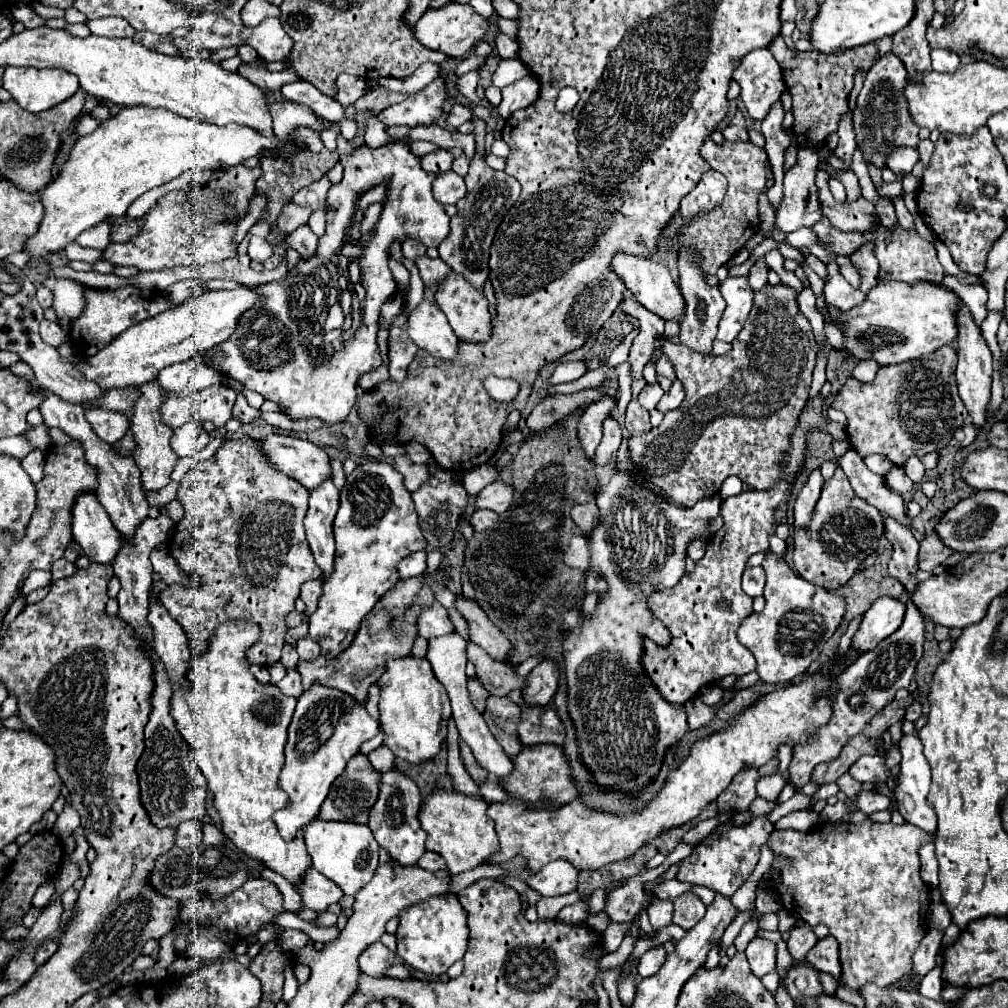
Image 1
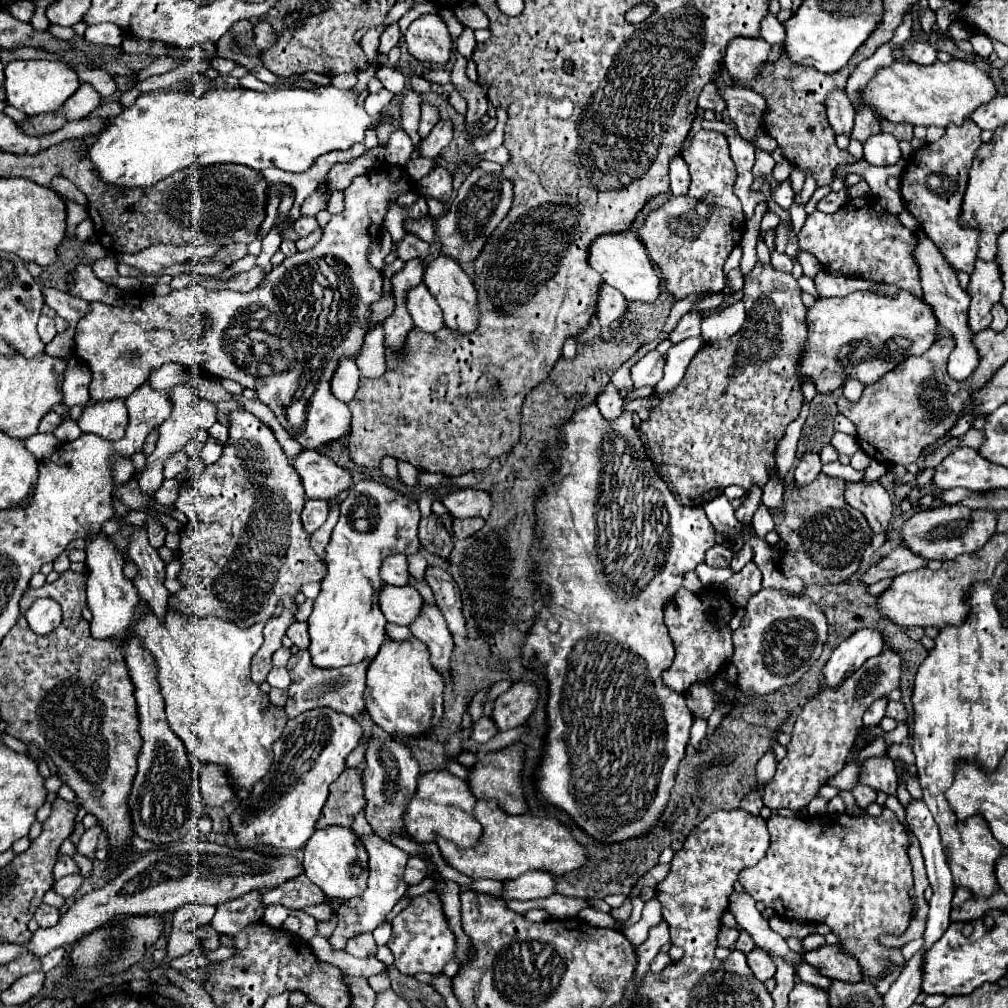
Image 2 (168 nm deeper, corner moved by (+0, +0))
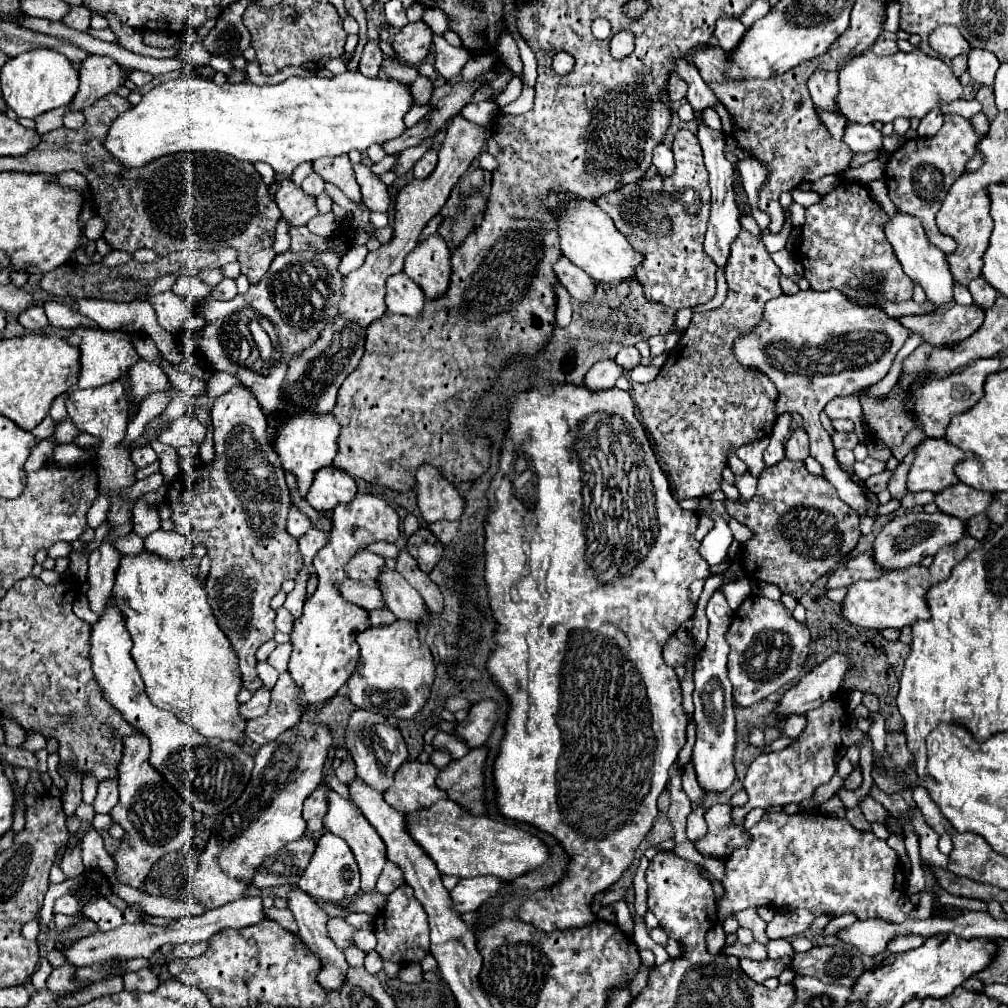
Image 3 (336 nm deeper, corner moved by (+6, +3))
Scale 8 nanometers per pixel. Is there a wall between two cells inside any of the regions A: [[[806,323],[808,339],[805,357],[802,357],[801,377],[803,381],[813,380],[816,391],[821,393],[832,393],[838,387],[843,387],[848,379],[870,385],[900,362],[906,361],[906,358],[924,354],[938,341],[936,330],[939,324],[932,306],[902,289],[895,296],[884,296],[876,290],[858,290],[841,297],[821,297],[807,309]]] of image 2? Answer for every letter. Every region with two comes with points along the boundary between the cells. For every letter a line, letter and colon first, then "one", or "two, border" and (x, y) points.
A: one

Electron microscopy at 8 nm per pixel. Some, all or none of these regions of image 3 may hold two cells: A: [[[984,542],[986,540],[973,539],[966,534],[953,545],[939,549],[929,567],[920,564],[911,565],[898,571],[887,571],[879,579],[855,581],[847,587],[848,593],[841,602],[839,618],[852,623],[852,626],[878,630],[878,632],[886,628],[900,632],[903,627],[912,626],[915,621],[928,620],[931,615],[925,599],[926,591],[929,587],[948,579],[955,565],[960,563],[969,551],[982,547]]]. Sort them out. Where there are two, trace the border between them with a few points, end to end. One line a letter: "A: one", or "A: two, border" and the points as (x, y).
A: one

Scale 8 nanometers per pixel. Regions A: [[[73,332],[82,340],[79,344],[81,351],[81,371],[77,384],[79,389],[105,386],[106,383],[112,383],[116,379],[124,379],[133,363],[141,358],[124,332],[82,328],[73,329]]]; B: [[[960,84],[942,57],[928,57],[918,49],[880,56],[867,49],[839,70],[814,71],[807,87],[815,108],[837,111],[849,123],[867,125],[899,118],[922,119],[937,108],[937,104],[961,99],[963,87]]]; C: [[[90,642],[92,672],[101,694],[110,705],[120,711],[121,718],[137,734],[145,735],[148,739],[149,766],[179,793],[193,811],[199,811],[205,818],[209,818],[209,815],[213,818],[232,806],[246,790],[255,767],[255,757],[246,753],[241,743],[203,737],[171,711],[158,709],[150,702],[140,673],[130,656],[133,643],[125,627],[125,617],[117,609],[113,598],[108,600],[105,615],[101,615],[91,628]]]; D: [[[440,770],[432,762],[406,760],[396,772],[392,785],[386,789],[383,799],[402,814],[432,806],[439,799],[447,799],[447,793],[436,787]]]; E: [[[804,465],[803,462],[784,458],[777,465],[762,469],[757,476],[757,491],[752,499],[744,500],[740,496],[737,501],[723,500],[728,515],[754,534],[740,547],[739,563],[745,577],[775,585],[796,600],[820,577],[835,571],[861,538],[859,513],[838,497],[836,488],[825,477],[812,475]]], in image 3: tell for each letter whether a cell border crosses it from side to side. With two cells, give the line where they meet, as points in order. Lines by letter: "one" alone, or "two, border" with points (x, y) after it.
A: one
B: two, border (838, 70), (838, 90), (835, 97), (837, 110)
C: one
D: one
E: one

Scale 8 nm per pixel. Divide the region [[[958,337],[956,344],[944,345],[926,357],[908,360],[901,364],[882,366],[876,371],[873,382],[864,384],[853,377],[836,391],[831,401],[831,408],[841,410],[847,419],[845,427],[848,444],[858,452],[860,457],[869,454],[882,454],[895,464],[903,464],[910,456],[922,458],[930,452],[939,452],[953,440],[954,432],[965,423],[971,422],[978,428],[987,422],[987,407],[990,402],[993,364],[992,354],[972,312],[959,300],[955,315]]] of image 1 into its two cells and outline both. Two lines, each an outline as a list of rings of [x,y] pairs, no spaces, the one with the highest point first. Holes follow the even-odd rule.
[[[959,300],[955,319],[958,327],[958,337],[955,344],[955,349],[957,351],[957,366],[955,367],[954,377],[956,378],[960,398],[969,414],[969,421],[972,425],[981,428],[987,422],[986,409],[991,398],[990,387],[993,374],[993,356],[986,341],[982,338],[981,329],[974,321],[972,312],[962,300]]]
[[[954,344],[944,345],[926,357],[908,360],[901,364],[882,366],[876,371],[873,382],[864,384],[853,377],[836,391],[831,401],[831,408],[841,410],[847,419],[845,427],[848,444],[860,457],[869,454],[882,454],[895,464],[903,464],[910,456],[922,458],[930,452],[939,452],[953,440],[954,432],[969,422],[966,406],[960,398],[956,378],[957,351]]]

